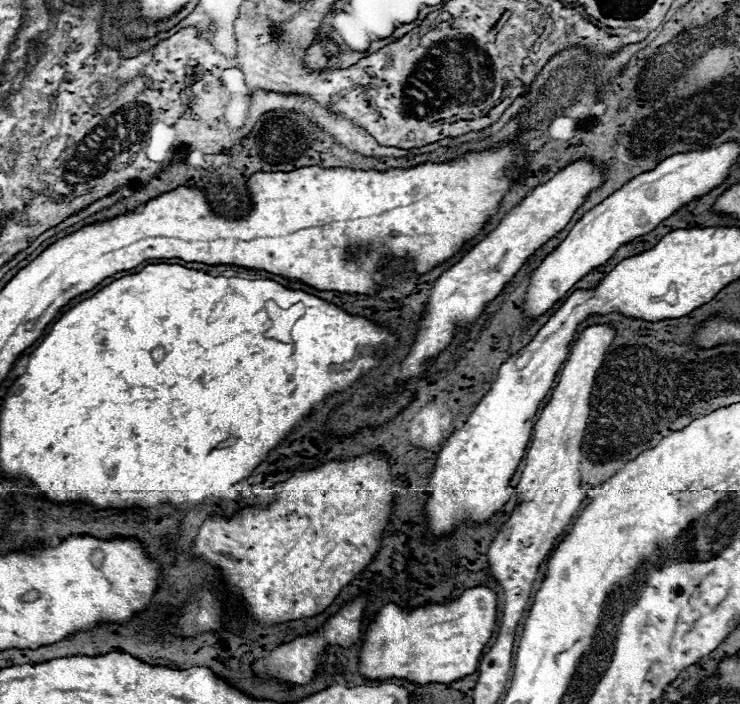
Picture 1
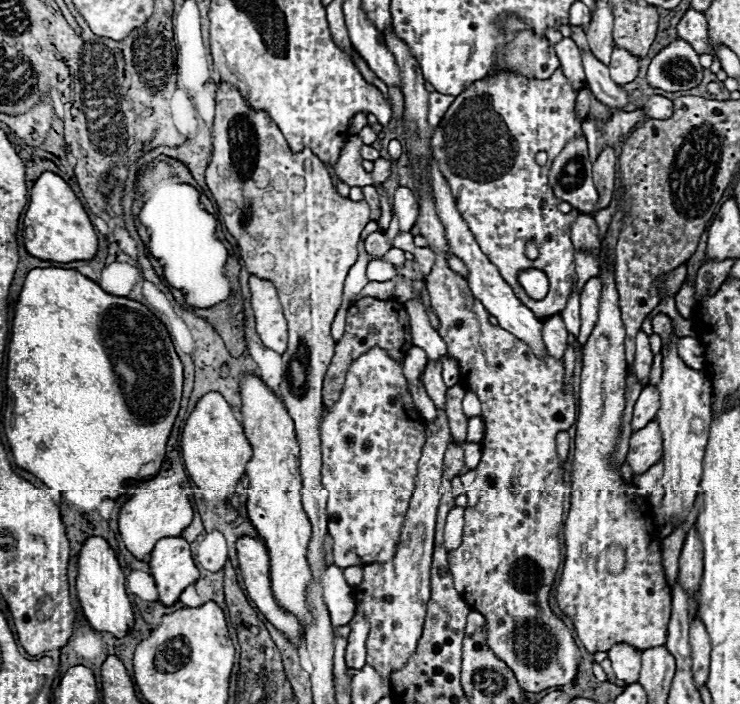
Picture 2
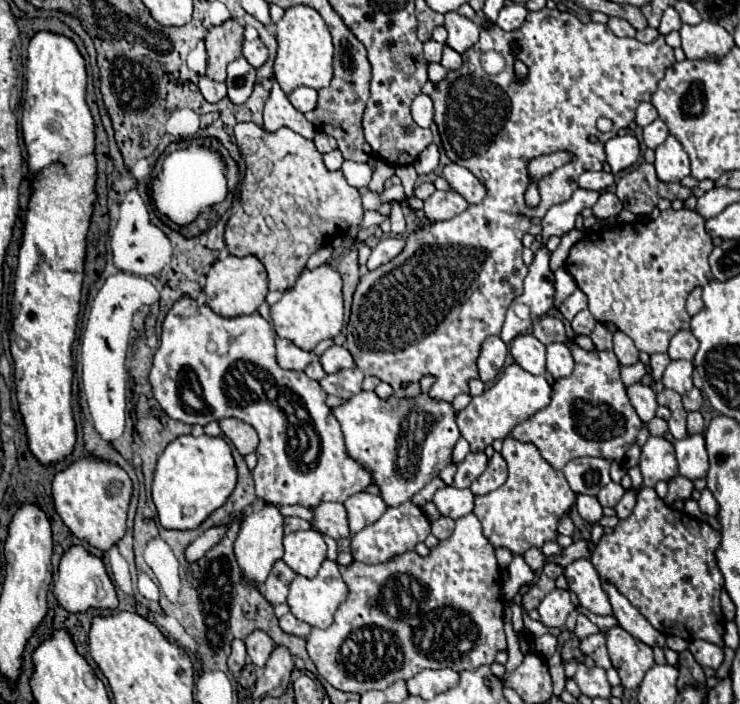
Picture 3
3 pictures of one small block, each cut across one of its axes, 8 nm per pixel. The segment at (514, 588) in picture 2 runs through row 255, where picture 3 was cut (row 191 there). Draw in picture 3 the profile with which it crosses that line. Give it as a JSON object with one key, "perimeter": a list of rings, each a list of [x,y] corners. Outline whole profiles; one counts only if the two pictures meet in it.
{"perimeter":[[[436,190],[428,200],[424,200],[422,212],[430,222],[438,222],[438,220],[452,218],[452,216],[464,212],[466,208],[468,208],[468,202],[460,194],[456,194],[452,190],[448,190],[448,192]]]}

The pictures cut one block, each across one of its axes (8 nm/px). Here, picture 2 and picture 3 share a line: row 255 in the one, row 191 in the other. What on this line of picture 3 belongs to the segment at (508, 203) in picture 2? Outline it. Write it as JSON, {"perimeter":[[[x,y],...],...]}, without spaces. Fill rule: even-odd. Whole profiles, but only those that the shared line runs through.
{"perimeter":[[[550,8],[528,12],[522,28],[514,32],[504,32],[496,24],[482,28],[480,40],[468,48],[462,58],[462,66],[448,72],[430,94],[434,102],[434,122],[446,156],[482,180],[486,196],[480,204],[468,206],[466,212],[450,220],[424,224],[406,238],[406,248],[394,260],[366,272],[354,292],[348,322],[346,348],[354,356],[356,366],[366,376],[378,376],[382,382],[388,382],[398,398],[418,396],[422,392],[420,378],[424,376],[434,376],[434,384],[428,390],[434,400],[452,402],[458,394],[468,392],[468,380],[478,378],[476,358],[484,338],[500,332],[506,308],[522,294],[522,280],[526,278],[526,264],[522,262],[522,236],[536,236],[542,232],[542,226],[534,224],[532,218],[540,220],[554,204],[566,202],[578,188],[576,180],[582,172],[598,172],[604,168],[604,142],[614,138],[620,128],[628,128],[634,120],[638,104],[650,102],[664,70],[676,62],[672,48],[664,42],[664,36],[658,36],[650,44],[642,44],[636,38],[618,38],[606,24],[582,24],[574,14]],[[512,42],[518,44],[518,54],[512,52]],[[486,50],[496,50],[506,60],[506,68],[496,76],[486,74],[480,66],[480,56]],[[518,58],[528,66],[526,82],[516,82],[514,78],[514,62]],[[600,116],[614,122],[614,128],[606,134],[596,128]],[[590,136],[598,136],[598,142],[590,142]],[[558,150],[572,152],[576,160],[538,180],[542,202],[538,208],[528,208],[524,204],[524,192],[532,182],[528,162],[536,156]]]}

